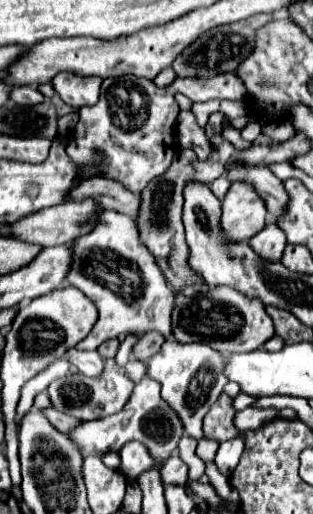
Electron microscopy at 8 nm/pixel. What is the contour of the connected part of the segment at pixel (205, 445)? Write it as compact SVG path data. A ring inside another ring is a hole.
M203 437L203 439L199 441L199 445L197 445L197 455L199 455L203 461L205 461L205 459L211 461L213 455L215 455L215 451L217 451L217 447L219 447L217 443L213 443L213 441L209 441L209 439Z

